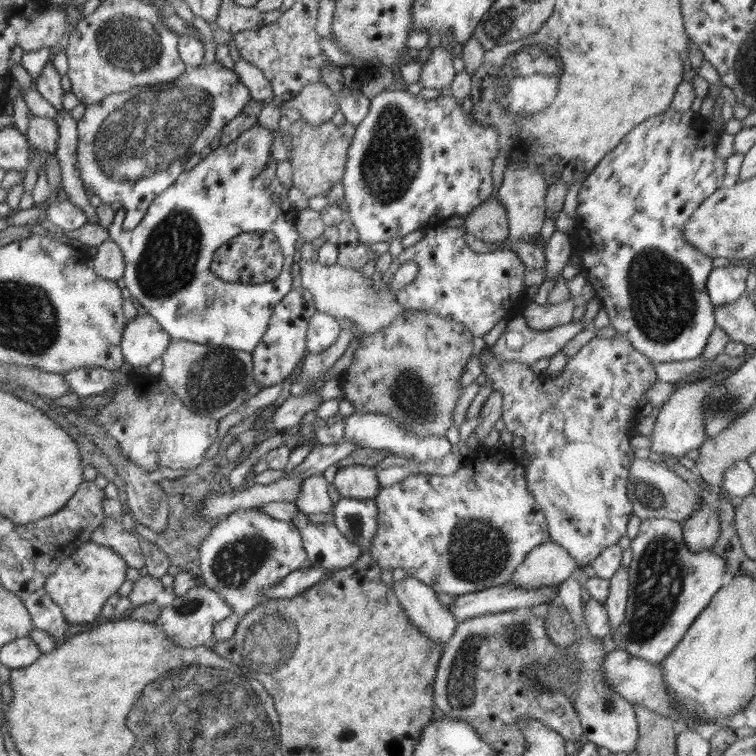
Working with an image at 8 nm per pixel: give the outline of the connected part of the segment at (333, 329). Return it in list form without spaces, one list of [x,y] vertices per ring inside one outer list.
[[[316,311],[307,324],[307,352],[318,354],[330,348],[340,336],[341,330],[336,318],[325,312]]]

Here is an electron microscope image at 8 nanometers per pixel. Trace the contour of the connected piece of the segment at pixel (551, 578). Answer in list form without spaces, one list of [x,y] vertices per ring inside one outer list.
[[[547,540],[526,555],[509,583],[523,589],[558,585],[576,575],[579,568],[580,566],[564,548]]]

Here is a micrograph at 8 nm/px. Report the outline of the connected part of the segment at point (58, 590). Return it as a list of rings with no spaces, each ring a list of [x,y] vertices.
[[[88,541],[62,560],[46,581],[45,589],[50,598],[61,608],[68,623],[92,623],[101,613],[104,603],[119,592],[119,588],[127,579],[127,568],[124,559],[110,547]]]

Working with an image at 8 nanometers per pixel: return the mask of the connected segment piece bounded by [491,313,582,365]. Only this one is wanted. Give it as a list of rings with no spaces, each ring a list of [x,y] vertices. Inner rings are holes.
[[[518,313],[507,320],[504,332],[496,344],[491,346],[491,354],[499,360],[513,360],[528,365],[541,358],[550,359],[582,330],[581,321],[571,321],[550,330],[532,330],[522,313]]]

